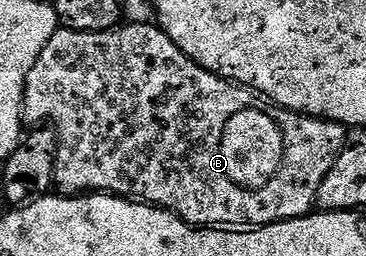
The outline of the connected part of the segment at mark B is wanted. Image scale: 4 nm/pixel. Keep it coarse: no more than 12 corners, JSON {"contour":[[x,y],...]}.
{"contour":[[156,24],[58,28],[23,117],[62,194],[304,217],[346,126]]}

